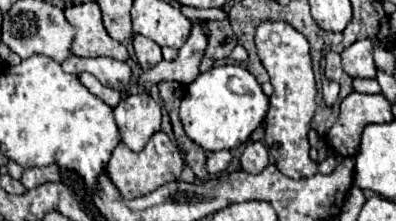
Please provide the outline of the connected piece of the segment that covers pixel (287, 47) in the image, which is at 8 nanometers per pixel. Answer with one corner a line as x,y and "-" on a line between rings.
262,22
256,30
256,48
264,68
270,74
274,94
270,98
270,108
266,114
266,134
264,142
276,164
276,168
290,178
314,176
314,164
308,158
310,144
310,120
316,112
316,80
312,74
308,40
286,22

